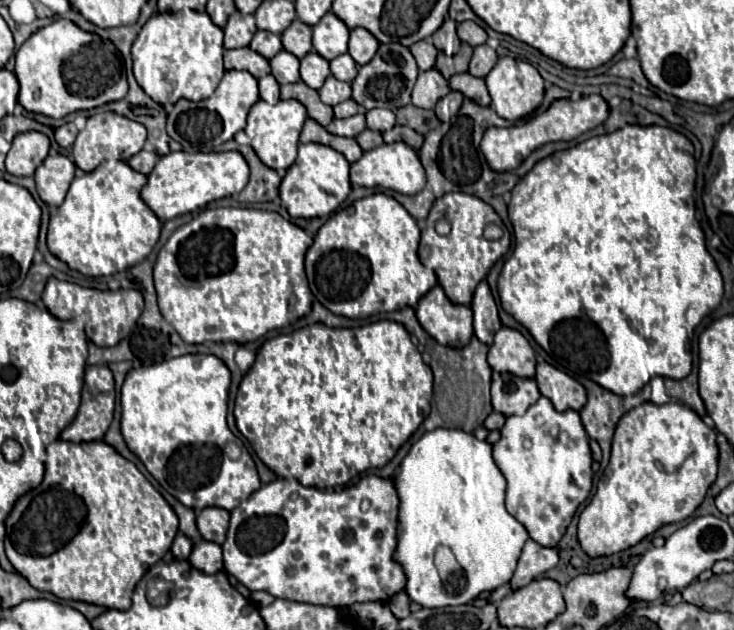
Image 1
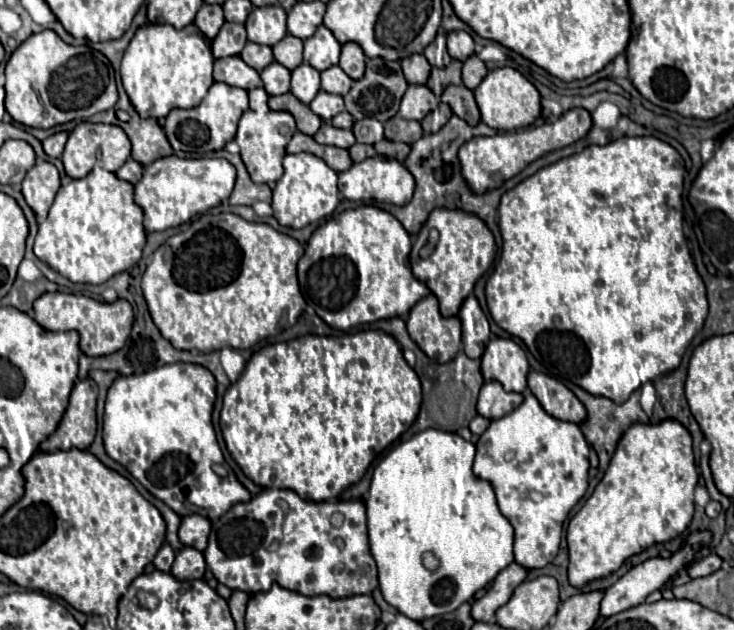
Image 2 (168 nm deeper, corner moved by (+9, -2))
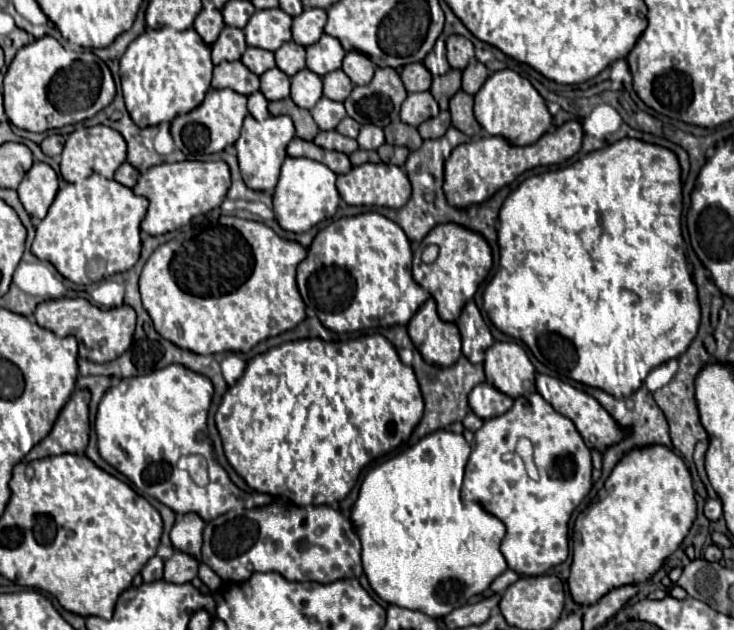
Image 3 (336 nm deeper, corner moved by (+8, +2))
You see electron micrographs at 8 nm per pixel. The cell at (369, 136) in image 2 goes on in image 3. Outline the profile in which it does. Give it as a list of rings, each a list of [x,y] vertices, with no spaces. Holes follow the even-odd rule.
[[[371,123],[363,125],[359,131],[359,137],[357,137],[357,143],[361,149],[377,149],[383,145],[383,141],[385,141],[383,129],[377,125],[371,125]]]

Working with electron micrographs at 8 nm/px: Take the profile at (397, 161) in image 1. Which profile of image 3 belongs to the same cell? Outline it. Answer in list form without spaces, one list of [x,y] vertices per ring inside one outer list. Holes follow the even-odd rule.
[[[363,163],[345,175],[337,175],[337,189],[347,205],[379,205],[399,209],[411,197],[411,183],[403,167],[393,163]]]

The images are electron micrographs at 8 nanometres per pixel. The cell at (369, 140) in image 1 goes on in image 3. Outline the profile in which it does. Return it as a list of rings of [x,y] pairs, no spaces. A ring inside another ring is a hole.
[[[357,149],[357,151],[353,151],[353,153],[349,155],[349,159],[351,159],[353,165],[361,165],[361,163],[366,162],[380,162],[377,151],[366,151],[365,149]]]

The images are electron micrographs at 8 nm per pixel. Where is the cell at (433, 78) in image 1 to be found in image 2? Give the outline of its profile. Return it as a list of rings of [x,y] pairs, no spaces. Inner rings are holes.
[[[410,85],[402,97],[400,115],[404,119],[422,121],[430,111],[438,107],[438,99],[426,85]]]

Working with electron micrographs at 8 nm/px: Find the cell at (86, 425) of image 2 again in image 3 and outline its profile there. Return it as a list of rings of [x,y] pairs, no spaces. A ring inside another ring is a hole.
[[[77,387],[61,409],[51,433],[31,449],[25,461],[61,455],[61,453],[85,453],[89,441],[89,393]]]

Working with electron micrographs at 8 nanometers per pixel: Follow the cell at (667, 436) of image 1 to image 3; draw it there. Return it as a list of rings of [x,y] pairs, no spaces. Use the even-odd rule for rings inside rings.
[[[665,445],[633,447],[573,525],[571,597],[589,605],[609,589],[649,579],[689,533],[695,509],[693,479],[685,461]]]

